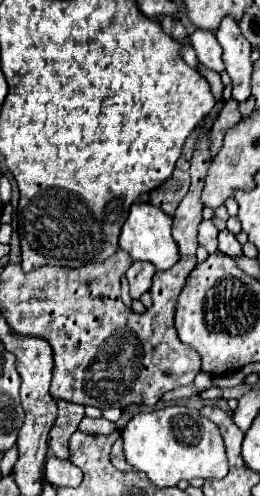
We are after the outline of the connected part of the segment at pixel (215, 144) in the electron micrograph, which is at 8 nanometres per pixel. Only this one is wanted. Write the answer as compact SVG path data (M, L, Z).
M227 100L225 106L221 108L219 116L215 118L211 130L209 130L209 150L211 150L211 156L215 156L221 148L221 142L223 142L223 136L227 130L231 130L233 126L237 126L241 122L241 114L237 110L237 100Z

